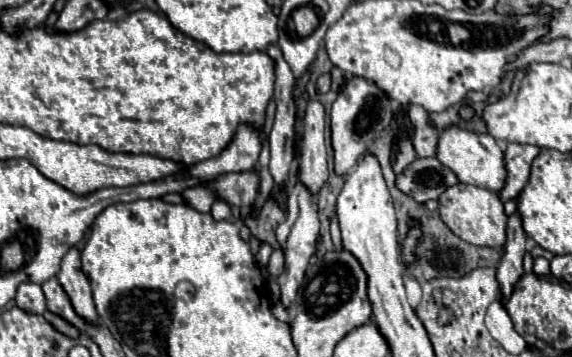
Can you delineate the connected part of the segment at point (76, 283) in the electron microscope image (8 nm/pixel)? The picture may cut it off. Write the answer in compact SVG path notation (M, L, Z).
M71 248L61 262L61 270L57 274L57 282L63 286L65 294L69 296L75 312L79 318L89 322L91 326L99 324L99 316L95 314L95 304L91 298L91 286L87 282L87 276L83 274L79 266L79 252Z

